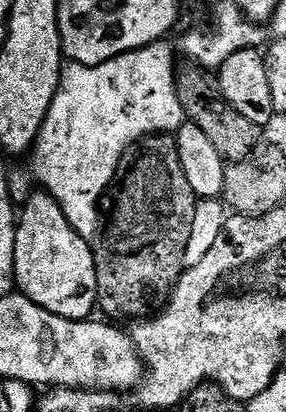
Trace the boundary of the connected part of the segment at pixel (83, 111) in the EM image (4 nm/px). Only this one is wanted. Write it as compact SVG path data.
M159 43L157 45L149 45L143 49L137 49L131 53L125 53L119 57L113 57L108 63L100 63L99 65L81 65L75 61L63 64L62 74L60 75L60 83L56 95L52 99L52 107L48 107L48 115L44 119L44 123L40 127L40 135L34 142L32 150L32 158L34 157L34 173L38 176L38 181L43 190L49 192L50 196L62 204L64 215L74 222L74 230L82 237L89 238L90 228L94 225L94 216L99 216L100 202L103 200L104 194L110 188L120 159L126 153L126 150L136 142L141 141L143 137L152 137L155 133L164 133L167 135L177 134L178 130L184 124L184 114L180 107L180 99L176 91L176 64L174 65L174 49L170 43Z

